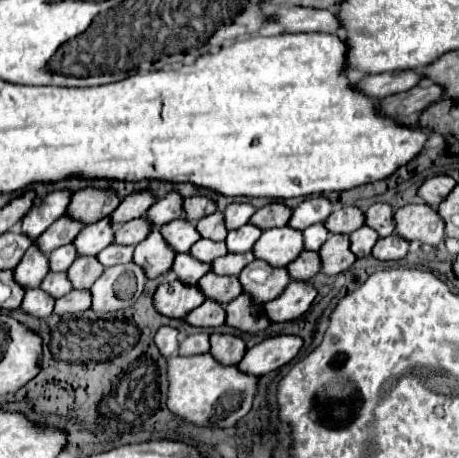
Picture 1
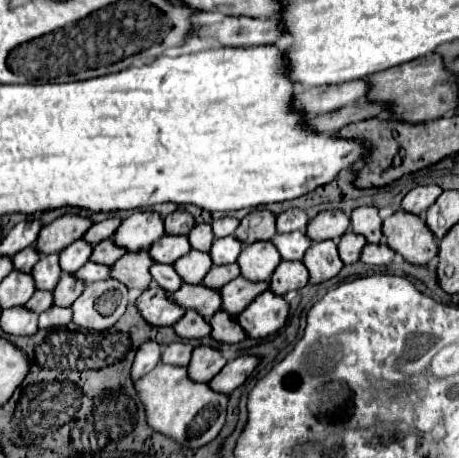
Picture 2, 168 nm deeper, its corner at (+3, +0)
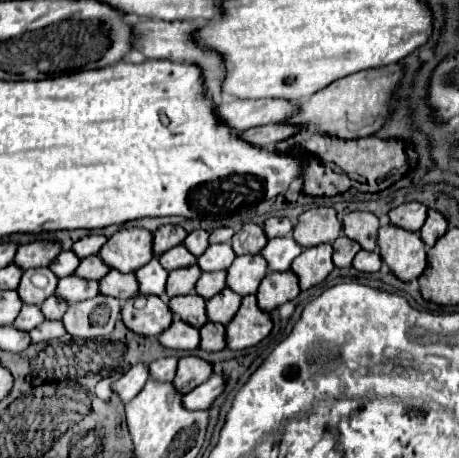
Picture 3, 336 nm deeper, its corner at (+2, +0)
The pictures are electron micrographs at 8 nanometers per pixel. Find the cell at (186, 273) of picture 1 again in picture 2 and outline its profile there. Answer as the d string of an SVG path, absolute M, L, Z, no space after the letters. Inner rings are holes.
M151 264L151 270L149 272L151 272L153 280L159 284L159 288L167 290L167 294L173 294L183 284L181 278L177 276L177 272L173 270L173 266L167 266L167 264Z

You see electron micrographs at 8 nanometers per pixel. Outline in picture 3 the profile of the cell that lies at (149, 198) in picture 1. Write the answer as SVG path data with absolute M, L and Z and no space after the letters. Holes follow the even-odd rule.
M90 234L90 236L84 236L80 238L72 250L76 252L78 258L86 258L86 256L92 256L92 254L98 254L100 248L106 244L106 236L100 236L100 234Z

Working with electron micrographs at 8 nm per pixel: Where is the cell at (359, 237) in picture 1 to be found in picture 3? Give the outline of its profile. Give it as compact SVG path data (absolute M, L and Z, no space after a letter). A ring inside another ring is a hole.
M344 234L332 244L334 246L334 264L338 268L348 268L352 266L352 260L356 252L360 250L360 244L356 240L348 240Z

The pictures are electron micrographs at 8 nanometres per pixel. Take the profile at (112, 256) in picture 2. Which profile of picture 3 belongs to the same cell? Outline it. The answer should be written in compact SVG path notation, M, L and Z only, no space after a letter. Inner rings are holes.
M98 254L94 256L88 256L80 262L80 266L76 268L76 274L82 276L82 278L88 278L88 280L102 280L106 274L110 272L110 266L106 266Z

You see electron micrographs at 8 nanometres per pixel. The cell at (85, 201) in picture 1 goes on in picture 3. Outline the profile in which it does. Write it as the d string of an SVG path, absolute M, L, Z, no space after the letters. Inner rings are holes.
M34 240L18 248L14 264L18 264L22 270L38 268L38 266L50 266L52 260L62 252L62 244L54 240Z

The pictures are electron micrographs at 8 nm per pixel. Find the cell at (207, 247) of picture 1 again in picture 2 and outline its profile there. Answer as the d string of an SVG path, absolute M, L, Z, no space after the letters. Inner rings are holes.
M191 250L187 256L179 258L179 262L175 262L173 266L185 284L201 284L201 280L205 278L205 274L213 266L213 262L211 262L207 252Z

